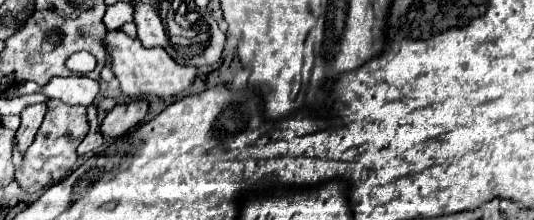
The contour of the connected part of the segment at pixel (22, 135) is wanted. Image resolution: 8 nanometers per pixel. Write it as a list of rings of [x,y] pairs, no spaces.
[[[29,105],[21,111],[21,127],[17,129],[17,147],[21,153],[25,153],[29,149],[29,145],[33,143],[35,133],[41,127],[41,121],[45,117],[45,105]]]

